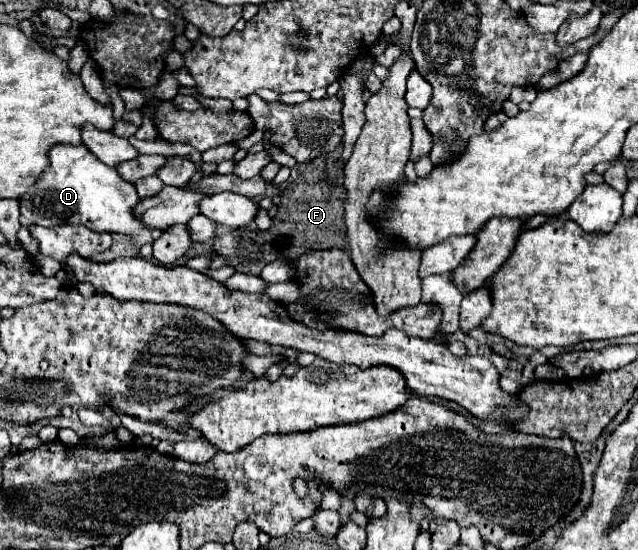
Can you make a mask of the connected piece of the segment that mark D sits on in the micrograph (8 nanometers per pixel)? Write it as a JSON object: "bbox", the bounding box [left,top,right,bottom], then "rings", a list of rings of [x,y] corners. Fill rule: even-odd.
{"bbox":[20,144,148,234],"rings":[[[58,144],[50,150],[50,168],[40,176],[34,188],[20,198],[20,222],[24,226],[82,224],[94,232],[136,234],[148,226],[134,214],[140,196],[132,182],[126,182],[114,168],[104,166],[86,146]]]}

